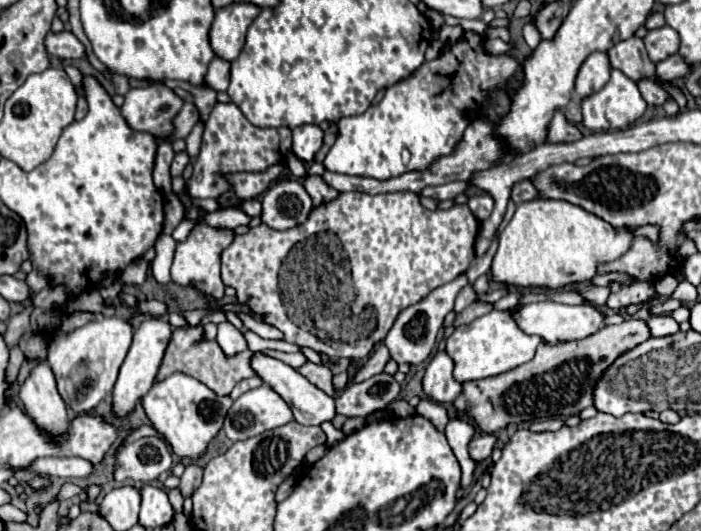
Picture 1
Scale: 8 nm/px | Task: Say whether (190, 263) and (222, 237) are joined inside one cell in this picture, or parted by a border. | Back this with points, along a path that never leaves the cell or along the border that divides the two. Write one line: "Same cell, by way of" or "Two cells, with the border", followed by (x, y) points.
Same cell, by way of (200, 269), (212, 247)

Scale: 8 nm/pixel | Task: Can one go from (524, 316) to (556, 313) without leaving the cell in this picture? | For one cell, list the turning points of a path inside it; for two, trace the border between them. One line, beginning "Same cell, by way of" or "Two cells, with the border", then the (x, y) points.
Same cell, by way of (540, 310)

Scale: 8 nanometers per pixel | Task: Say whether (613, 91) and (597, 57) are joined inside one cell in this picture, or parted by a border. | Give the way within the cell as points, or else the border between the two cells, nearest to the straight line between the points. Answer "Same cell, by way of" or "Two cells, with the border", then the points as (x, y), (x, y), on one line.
Two cells, with the border (580, 102), (588, 98), (588, 96), (591, 96), (592, 94), (599, 92), (608, 83), (608, 80), (611, 76), (611, 71), (613, 69)

